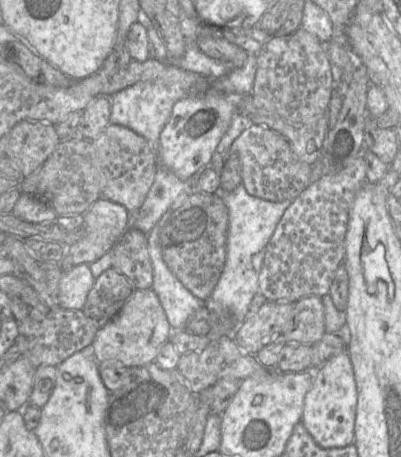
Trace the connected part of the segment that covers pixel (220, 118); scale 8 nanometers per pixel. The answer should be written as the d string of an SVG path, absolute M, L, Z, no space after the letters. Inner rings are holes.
M249 54L246 63L232 69L217 80L201 97L178 100L171 116L160 133L159 160L182 181L191 181L207 167L216 153L216 147L228 130L237 108L226 99L227 93L250 94L257 69L257 54Z

